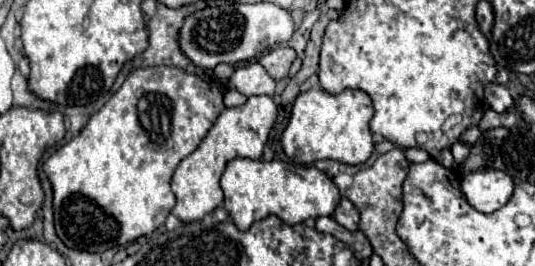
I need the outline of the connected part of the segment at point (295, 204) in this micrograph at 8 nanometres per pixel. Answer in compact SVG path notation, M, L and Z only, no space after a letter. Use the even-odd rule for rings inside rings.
M233 159L225 167L221 187L225 193L225 209L241 231L249 229L255 221L261 221L271 213L283 219L287 225L333 215L333 209L337 209L337 201L341 201L341 193L333 179L319 171L315 165L293 165L277 159Z

